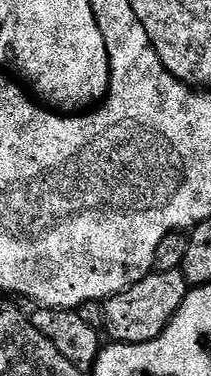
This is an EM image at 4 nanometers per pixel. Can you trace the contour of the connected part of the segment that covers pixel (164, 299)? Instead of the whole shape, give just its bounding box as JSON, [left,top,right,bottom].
[104,269,187,345]

